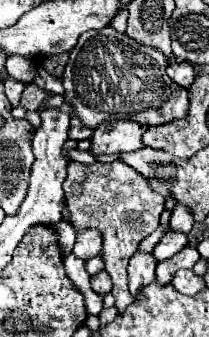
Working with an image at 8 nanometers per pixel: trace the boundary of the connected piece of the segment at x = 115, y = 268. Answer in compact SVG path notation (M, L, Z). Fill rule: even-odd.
M70 161L68 175L64 179L64 193L66 193L66 209L72 217L72 227L76 233L84 229L96 229L102 235L102 259L104 271L112 277L112 295L116 299L118 313L134 303L134 297L128 291L126 267L130 257L138 251L138 243L150 235L160 223L160 213L164 211L164 197L154 193L148 187L146 177L136 173L130 165L122 161L112 163L94 163L84 165Z

